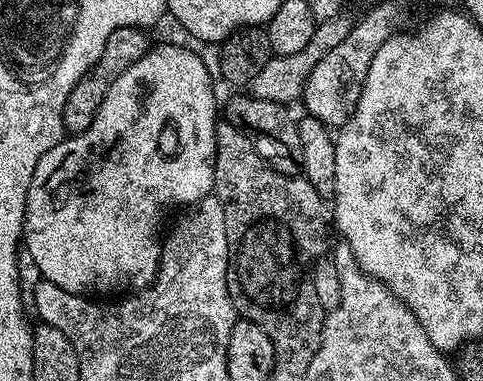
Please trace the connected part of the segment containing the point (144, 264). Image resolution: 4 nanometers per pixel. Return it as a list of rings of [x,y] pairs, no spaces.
[[[176,43],[149,46],[148,52],[138,61],[134,61],[130,69],[122,72],[110,85],[110,89],[106,89],[106,97],[102,105],[98,105],[98,113],[90,129],[69,134],[61,139],[58,145],[54,145],[54,149],[50,149],[40,158],[38,169],[34,169],[34,177],[30,177],[30,189],[26,193],[22,243],[23,246],[28,246],[28,255],[32,258],[33,265],[40,270],[39,274],[43,279],[54,281],[54,285],[58,285],[58,289],[66,289],[66,293],[85,297],[112,297],[132,288],[149,287],[156,280],[156,270],[160,268],[162,243],[159,238],[156,240],[156,234],[164,223],[164,214],[167,213],[168,207],[174,206],[175,203],[191,205],[204,196],[213,194],[217,122],[218,103],[216,107],[216,95],[212,92],[212,75],[208,72],[207,65],[190,48],[179,47]]]

